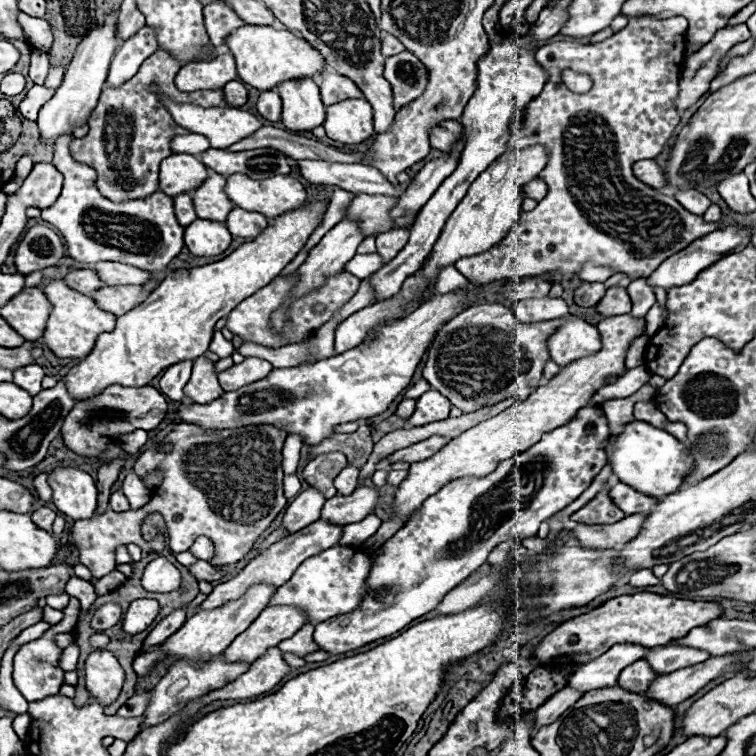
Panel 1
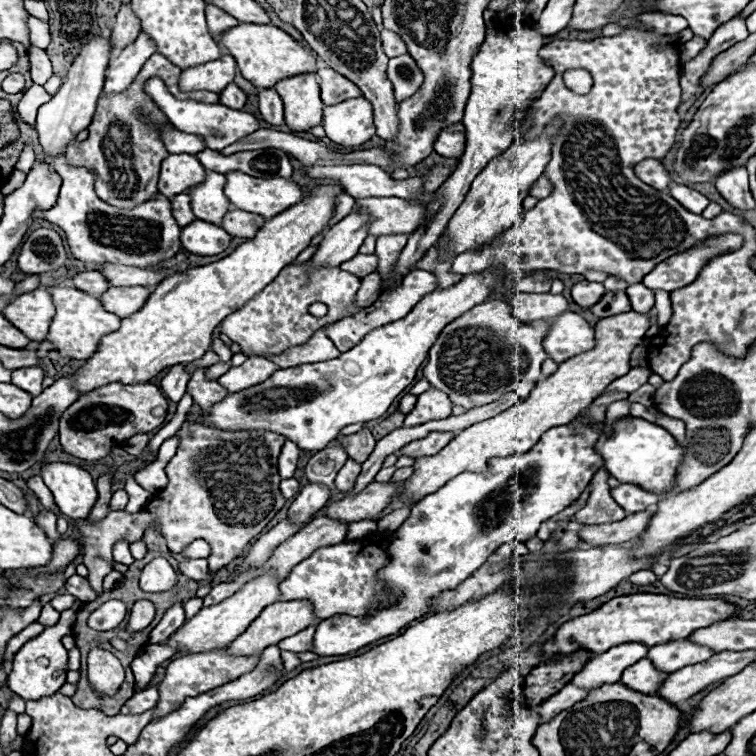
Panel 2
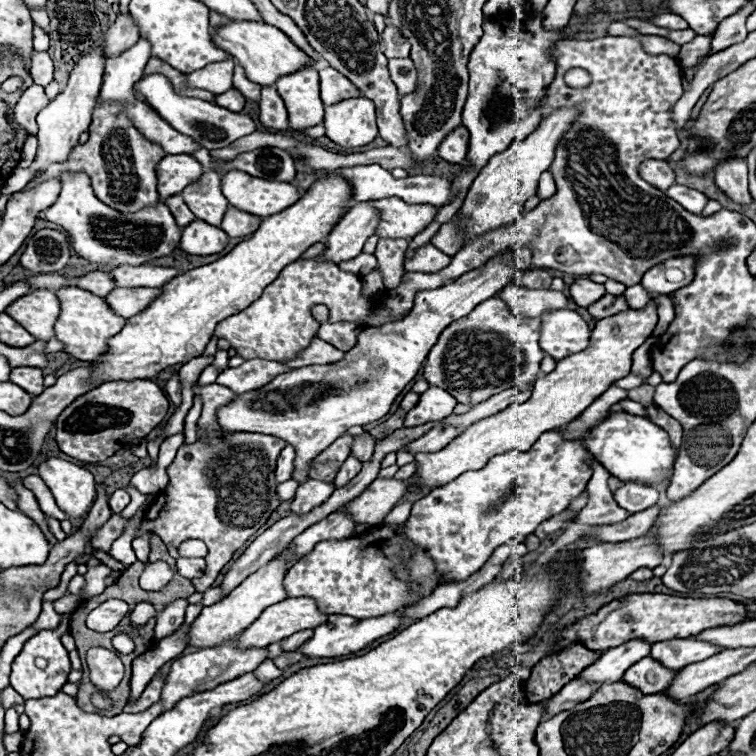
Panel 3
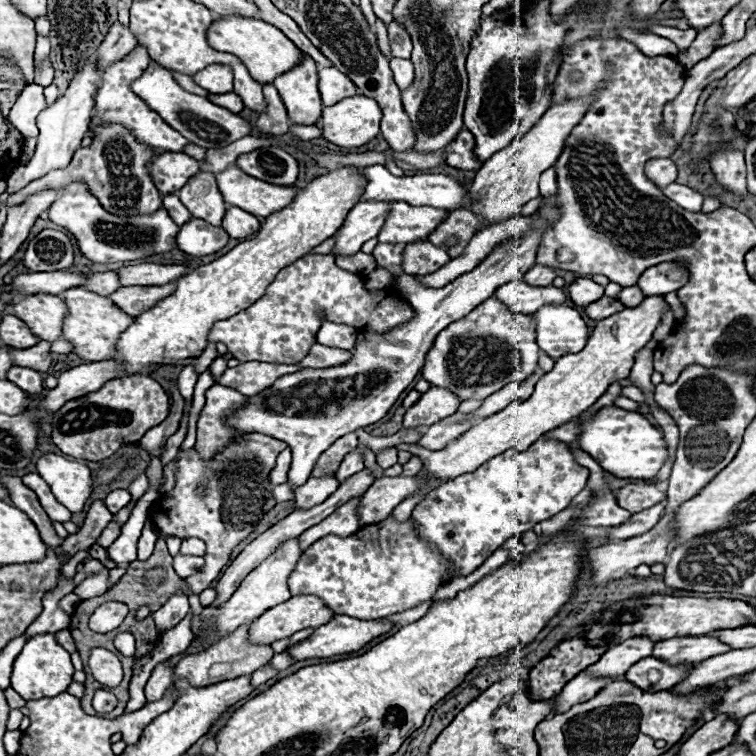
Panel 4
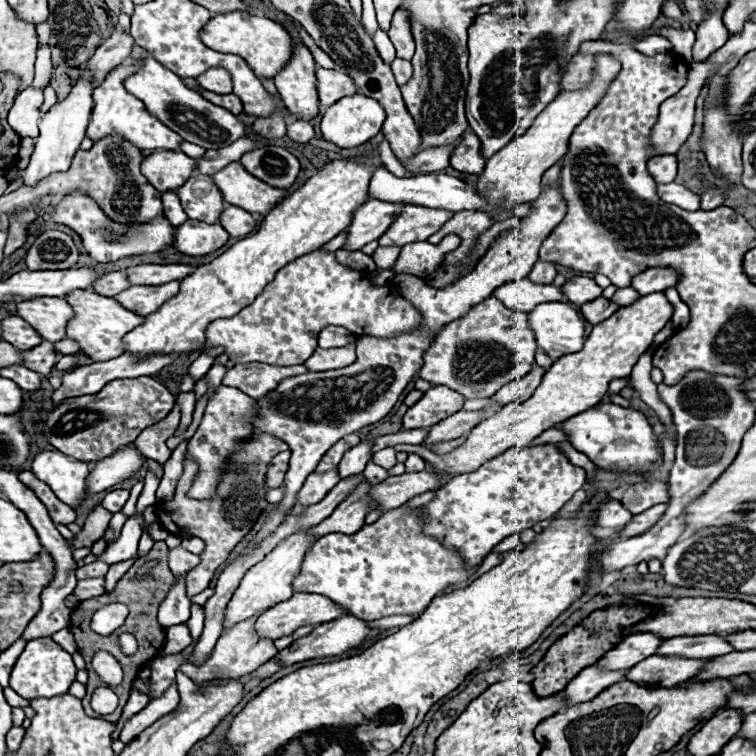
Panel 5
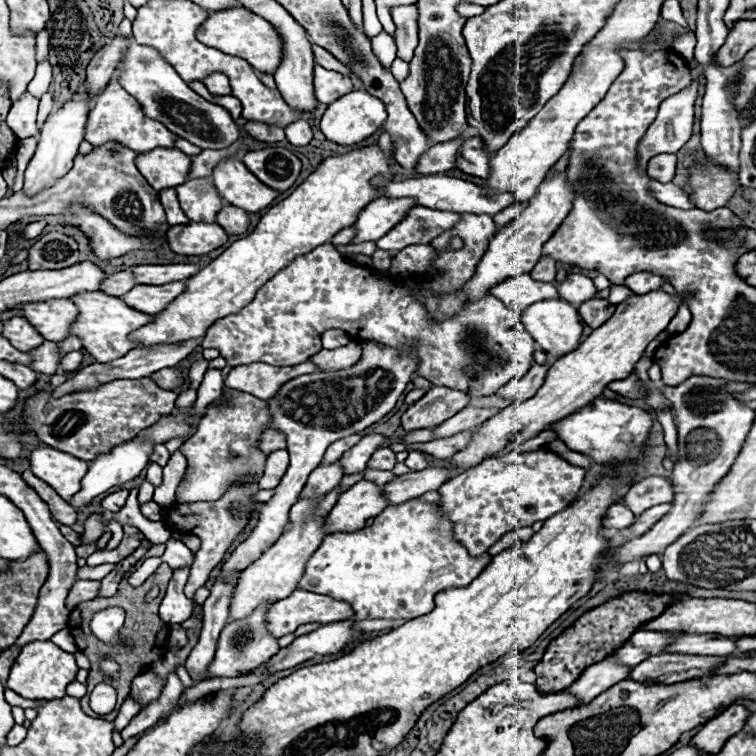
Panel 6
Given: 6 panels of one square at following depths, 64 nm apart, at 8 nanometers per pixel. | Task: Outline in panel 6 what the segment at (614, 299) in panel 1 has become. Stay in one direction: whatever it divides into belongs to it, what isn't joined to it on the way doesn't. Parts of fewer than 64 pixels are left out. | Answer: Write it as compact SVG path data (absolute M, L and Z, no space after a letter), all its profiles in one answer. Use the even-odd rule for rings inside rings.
M592 298L592 300L588 300L588 302L584 302L582 306L580 306L580 316L582 316L582 320L590 326L590 328L598 328L602 322L606 322L610 316L612 316L612 312L614 312L614 304L610 304L608 300L600 300L600 298Z

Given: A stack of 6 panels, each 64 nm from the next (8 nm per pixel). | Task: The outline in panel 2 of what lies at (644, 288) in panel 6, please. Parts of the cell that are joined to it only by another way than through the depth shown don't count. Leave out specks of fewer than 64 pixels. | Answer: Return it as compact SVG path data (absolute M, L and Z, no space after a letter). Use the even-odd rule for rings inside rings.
M728 232L720 236L710 236L708 240L696 244L696 248L690 248L688 252L670 256L668 260L660 262L650 274L644 276L644 284L652 290L666 290L672 292L676 288L682 288L696 280L700 268L716 258L720 252L732 252L740 248L744 238L740 234Z

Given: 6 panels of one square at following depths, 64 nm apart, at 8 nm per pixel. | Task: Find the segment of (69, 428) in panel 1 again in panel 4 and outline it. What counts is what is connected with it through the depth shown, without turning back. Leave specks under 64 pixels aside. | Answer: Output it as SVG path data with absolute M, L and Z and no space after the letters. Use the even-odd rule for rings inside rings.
M148 376L108 380L100 390L66 402L52 420L52 440L64 452L80 460L100 462L120 450L122 444L138 442L144 432L158 426L169 414L170 396Z

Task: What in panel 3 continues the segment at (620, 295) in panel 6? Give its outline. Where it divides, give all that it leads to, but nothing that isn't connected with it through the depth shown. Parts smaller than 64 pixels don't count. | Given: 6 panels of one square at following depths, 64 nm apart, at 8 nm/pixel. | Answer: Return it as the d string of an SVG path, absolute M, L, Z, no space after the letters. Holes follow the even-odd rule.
M636 284L636 286L626 288L624 298L630 304L630 308L644 308L644 304L648 304L648 300L652 300L652 294L648 294L644 288L640 288L640 284Z

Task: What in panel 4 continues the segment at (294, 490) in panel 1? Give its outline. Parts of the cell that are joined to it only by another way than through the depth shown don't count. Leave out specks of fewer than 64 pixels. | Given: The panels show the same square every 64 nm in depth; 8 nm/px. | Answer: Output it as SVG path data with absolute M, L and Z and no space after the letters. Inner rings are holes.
M282 484L282 486L274 486L274 500L278 502L286 502L294 498L294 488L290 484Z

